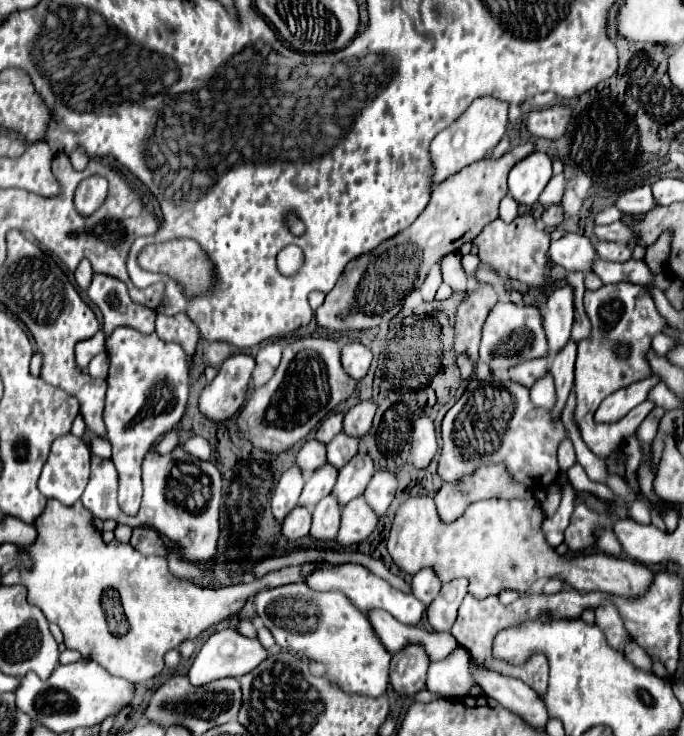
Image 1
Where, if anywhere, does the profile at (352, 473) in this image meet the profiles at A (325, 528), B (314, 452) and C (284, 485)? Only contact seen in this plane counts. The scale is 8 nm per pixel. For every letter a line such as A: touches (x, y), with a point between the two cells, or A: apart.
A: touches (336, 500)
B: apart
C: apart

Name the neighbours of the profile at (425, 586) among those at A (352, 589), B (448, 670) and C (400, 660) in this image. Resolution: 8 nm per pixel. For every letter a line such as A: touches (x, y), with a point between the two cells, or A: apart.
A: touches (418, 601)
B: apart
C: apart

